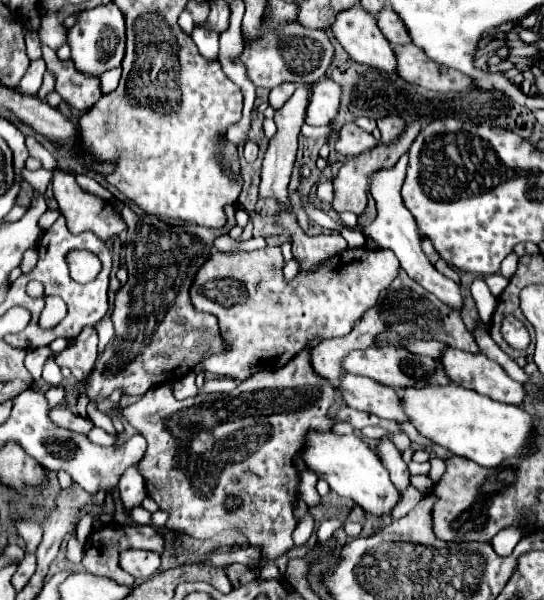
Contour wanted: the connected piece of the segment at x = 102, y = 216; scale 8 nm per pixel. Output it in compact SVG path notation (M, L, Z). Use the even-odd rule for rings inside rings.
M62 168L52 170L52 174L54 174L54 178L52 178L54 198L56 198L58 204L60 204L60 213L62 216L64 216L64 218L68 216L66 222L68 222L68 230L70 230L72 234L80 234L80 232L84 232L84 230L90 230L90 232L94 232L100 240L108 240L108 238L118 236L118 234L126 228L124 220L114 214L114 206L112 206L110 202L106 202L106 200L102 200L102 198L98 198L98 196L94 196L94 194L88 194L88 192L84 192L82 188L78 188L74 174L70 174L70 172L62 170Z

